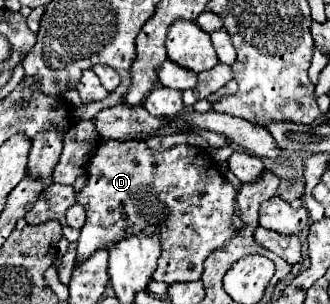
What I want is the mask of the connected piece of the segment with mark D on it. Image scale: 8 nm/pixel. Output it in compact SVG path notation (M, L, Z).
M102 140L96 154L92 156L90 164L88 164L88 180L86 180L86 186L76 192L76 202L86 206L86 222L80 230L80 240L78 240L78 258L76 260L86 260L96 248L108 248L108 244L132 234L132 232L138 232L138 230L148 230L148 232L156 232L158 226L160 226L160 240L162 240L162 256L158 260L158 268L154 272L154 280L162 280L166 284L174 284L174 282L190 282L190 280L200 280L202 278L202 262L204 258L216 250L216 248L222 248L228 240L232 240L234 236L238 236L238 230L234 226L234 212L236 212L236 190L234 186L226 180L226 176L220 174L218 166L216 164L210 164L214 162L208 152L204 148L198 148L198 146L190 146L190 144L176 144L168 150L150 150L142 140L128 140L128 142L118 142L118 140Z

